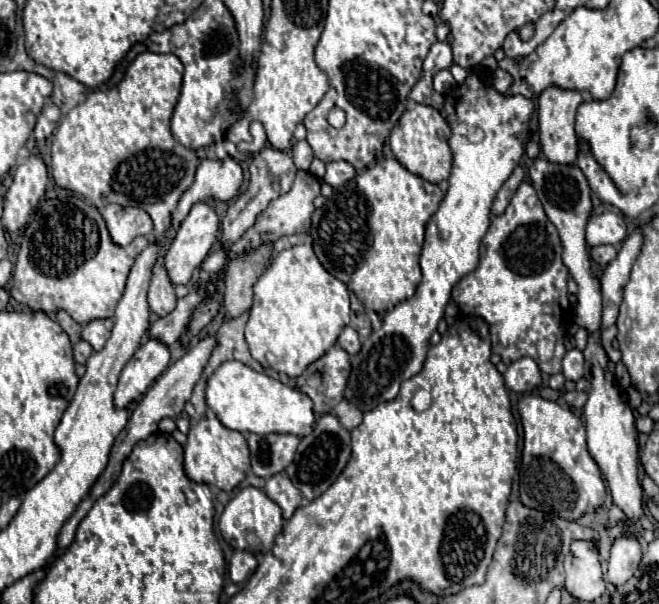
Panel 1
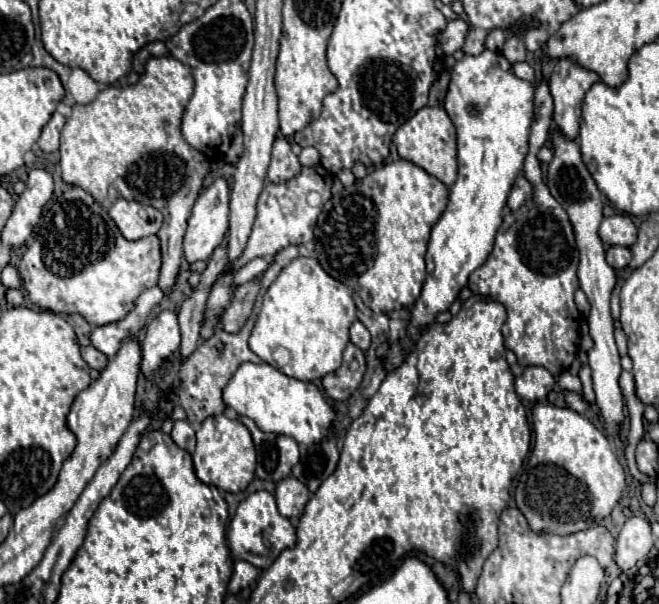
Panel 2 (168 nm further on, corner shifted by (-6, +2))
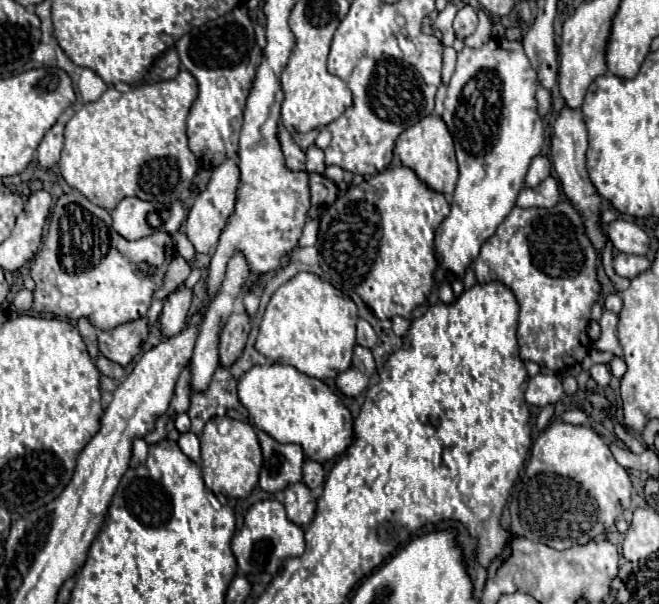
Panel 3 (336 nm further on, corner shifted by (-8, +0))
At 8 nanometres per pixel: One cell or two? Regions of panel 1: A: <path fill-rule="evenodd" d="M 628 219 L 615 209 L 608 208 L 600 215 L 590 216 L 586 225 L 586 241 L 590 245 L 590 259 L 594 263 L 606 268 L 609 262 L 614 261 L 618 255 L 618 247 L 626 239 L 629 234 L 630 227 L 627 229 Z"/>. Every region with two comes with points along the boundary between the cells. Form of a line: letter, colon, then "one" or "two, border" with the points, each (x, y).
A: two, border (590, 247), (605, 243), (617, 247)

